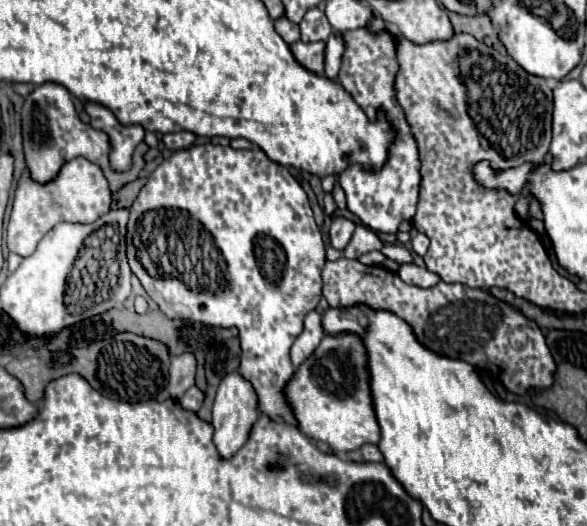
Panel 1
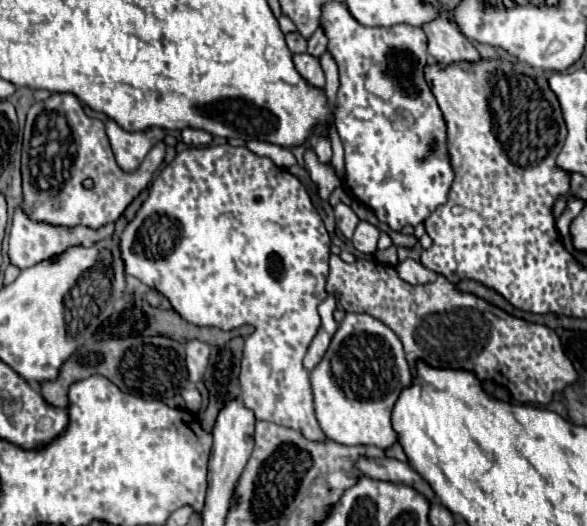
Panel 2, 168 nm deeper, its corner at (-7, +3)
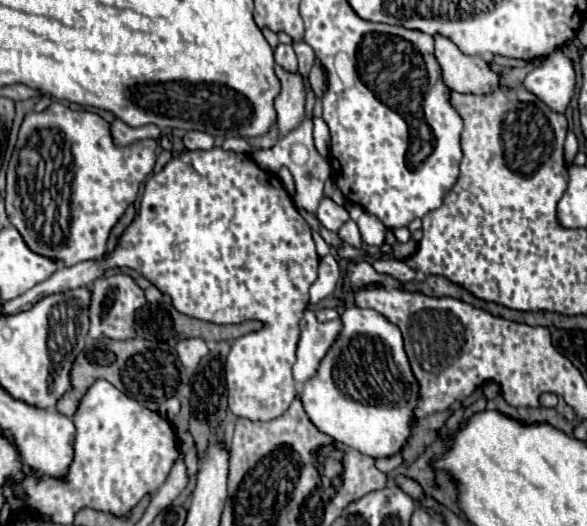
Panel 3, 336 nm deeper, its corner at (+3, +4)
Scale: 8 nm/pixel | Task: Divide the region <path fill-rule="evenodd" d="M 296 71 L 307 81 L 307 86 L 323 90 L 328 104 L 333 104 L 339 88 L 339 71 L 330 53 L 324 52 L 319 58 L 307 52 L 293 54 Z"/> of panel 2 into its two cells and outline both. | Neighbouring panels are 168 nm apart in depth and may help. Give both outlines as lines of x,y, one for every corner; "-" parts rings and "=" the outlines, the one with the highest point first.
304,52
302,54
293,54
292,61
296,71
307,81
307,86
323,90
325,76
324,72
322,72
319,58
312,57
309,53
=
324,52
319,57
320,66
325,76
325,85
323,87
323,94
326,95
328,104
333,104
339,88
339,71
336,62
330,56
330,53

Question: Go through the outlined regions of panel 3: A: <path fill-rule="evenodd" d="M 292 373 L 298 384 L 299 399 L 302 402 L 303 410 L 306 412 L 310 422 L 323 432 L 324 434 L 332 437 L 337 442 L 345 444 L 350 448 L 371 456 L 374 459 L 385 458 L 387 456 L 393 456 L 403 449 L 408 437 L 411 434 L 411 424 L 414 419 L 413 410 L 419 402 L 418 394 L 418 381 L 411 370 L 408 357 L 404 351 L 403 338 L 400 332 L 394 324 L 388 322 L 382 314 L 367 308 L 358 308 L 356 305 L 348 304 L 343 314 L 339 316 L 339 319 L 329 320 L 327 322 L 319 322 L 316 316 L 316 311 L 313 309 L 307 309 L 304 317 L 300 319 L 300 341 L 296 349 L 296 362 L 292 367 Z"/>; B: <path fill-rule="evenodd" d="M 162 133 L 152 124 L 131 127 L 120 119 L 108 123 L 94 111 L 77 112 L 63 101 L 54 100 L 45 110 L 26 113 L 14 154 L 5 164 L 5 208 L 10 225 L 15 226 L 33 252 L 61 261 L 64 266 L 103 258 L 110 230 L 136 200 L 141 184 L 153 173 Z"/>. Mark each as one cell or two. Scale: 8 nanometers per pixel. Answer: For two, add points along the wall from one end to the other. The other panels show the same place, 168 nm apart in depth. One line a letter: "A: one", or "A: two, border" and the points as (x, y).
A: two, border (339, 318), (341, 327), (336, 337), (321, 358), (313, 374), (299, 386)
B: two, border (109, 123), (109, 134), (116, 145), (129, 145), (147, 138), (157, 141)

